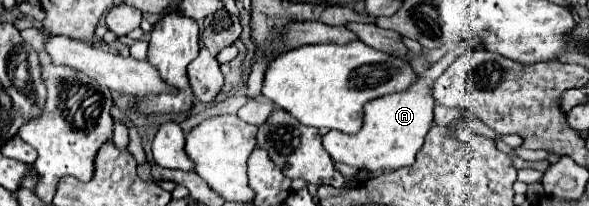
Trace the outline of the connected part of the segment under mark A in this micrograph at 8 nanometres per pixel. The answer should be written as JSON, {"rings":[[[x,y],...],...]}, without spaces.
{"rings":[[[473,38],[470,41],[460,43],[458,51],[454,55],[444,55],[438,63],[434,63],[430,69],[422,71],[418,75],[418,81],[410,85],[410,89],[394,95],[386,95],[374,101],[368,101],[364,105],[364,123],[362,129],[356,135],[346,135],[340,131],[330,131],[324,135],[324,149],[330,153],[330,157],[338,163],[352,165],[356,169],[368,169],[368,171],[394,171],[400,167],[410,167],[416,159],[416,153],[420,151],[426,133],[432,127],[434,117],[434,81],[442,75],[442,71],[454,61],[456,55],[464,53],[466,49],[472,49],[480,45],[480,39]]]}

